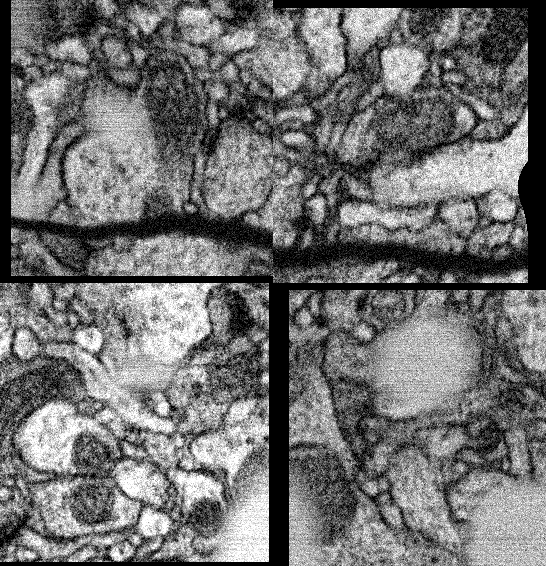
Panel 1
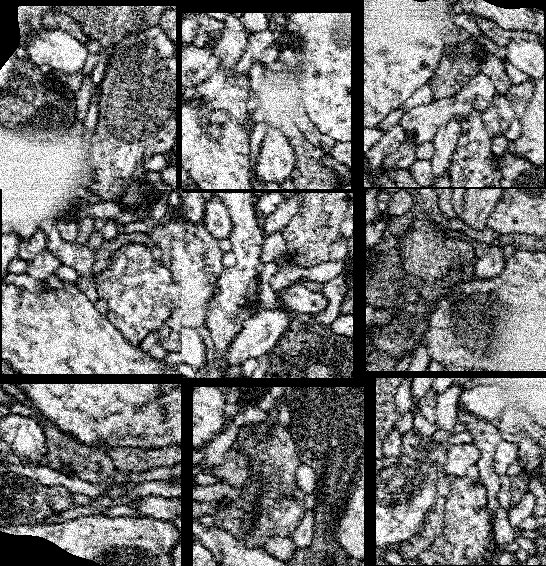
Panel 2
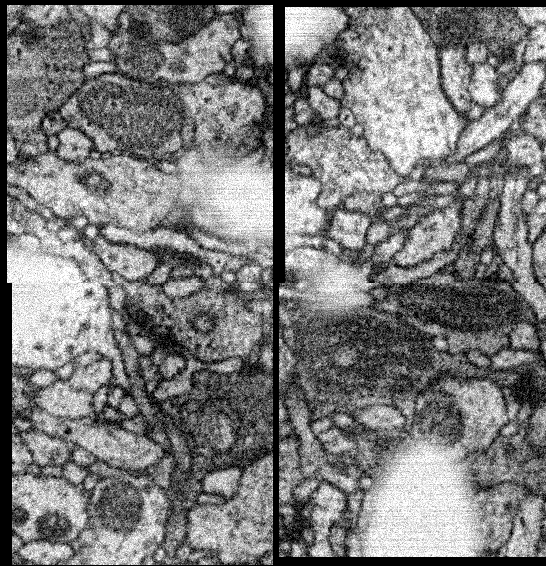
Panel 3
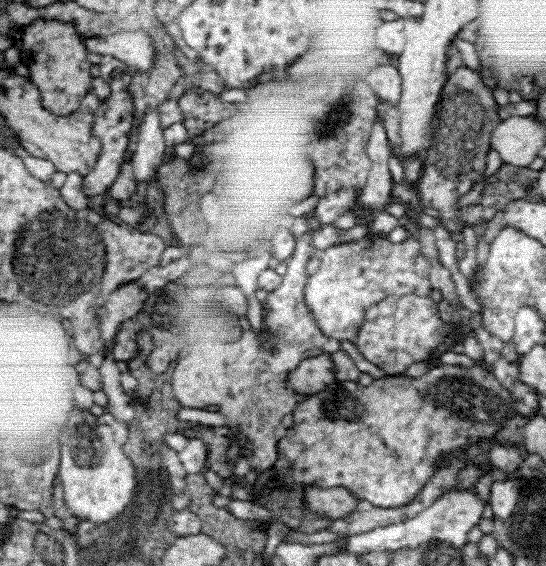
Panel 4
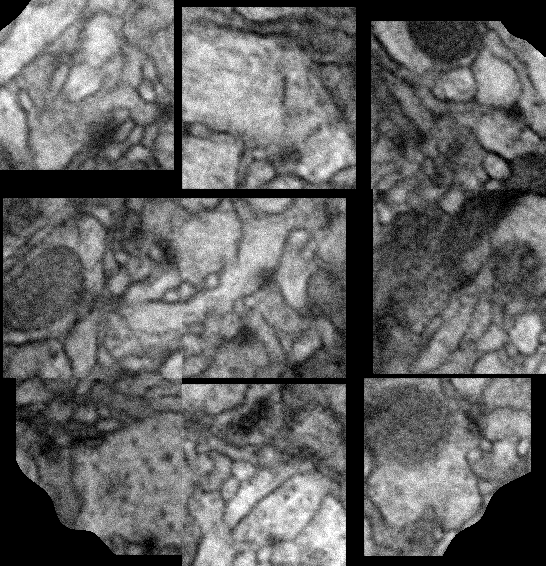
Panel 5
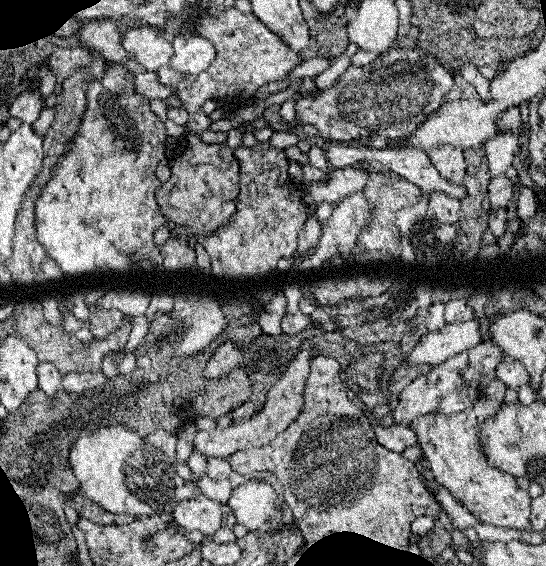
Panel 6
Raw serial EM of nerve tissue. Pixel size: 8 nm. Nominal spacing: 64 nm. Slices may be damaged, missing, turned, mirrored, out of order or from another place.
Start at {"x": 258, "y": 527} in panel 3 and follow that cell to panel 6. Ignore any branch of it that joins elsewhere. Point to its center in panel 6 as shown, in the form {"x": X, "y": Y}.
{"x": 336, "y": 477}

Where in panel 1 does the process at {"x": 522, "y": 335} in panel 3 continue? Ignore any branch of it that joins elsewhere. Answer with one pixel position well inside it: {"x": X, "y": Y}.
{"x": 25, "y": 347}

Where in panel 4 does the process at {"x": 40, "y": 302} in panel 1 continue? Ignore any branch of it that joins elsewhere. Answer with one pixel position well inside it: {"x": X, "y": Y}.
{"x": 241, "y": 510}

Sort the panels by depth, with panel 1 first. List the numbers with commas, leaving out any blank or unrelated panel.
1, 4, 6, 5, 2, 3

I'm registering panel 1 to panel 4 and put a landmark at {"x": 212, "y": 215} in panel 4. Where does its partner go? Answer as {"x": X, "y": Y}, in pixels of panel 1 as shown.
{"x": 354, "y": 330}

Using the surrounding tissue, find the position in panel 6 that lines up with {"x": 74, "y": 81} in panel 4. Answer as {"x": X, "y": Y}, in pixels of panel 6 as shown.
{"x": 504, "y": 423}

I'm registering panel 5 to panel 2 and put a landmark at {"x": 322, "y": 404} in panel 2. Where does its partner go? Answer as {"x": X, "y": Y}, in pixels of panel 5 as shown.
{"x": 397, "y": 253}

